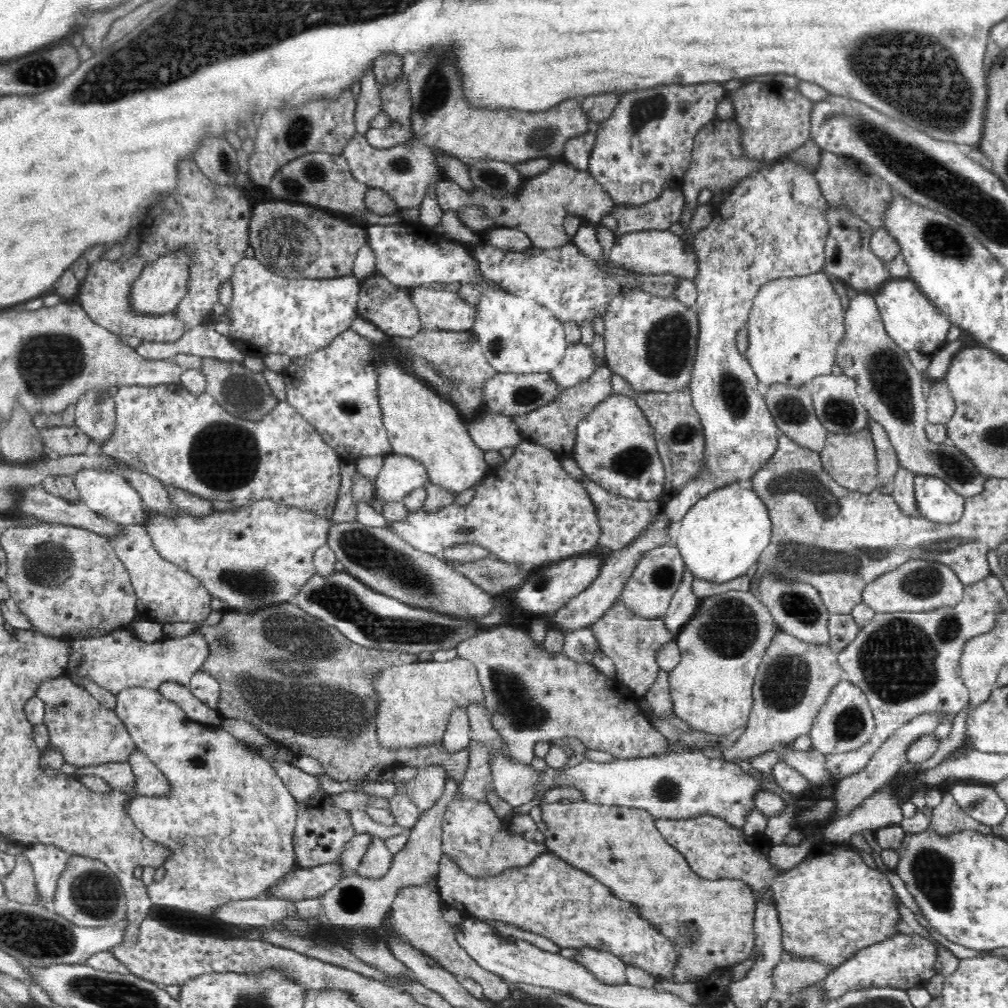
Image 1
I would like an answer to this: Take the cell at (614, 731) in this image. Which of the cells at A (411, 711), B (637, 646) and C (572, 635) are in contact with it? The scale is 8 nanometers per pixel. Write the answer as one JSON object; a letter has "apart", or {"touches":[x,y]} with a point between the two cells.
{"A":{"touches":[476,673]},"B":{"touches":[627,686]},"C":{"touches":[576,661]}}

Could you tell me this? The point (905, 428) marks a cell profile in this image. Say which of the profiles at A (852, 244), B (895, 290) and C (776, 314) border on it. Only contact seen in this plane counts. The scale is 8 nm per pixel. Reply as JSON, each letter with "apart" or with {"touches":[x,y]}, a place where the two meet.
{"A":{"touches":[865,292]},"B":{"touches":[885,328]},"C":{"touches":[840,340]}}

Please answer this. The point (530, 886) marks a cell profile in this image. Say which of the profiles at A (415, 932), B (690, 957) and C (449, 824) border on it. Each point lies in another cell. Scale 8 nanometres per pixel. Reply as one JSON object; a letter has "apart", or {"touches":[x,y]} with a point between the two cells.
{"A":{"touches":[436,890]},"B":{"touches":[625,900]},"C":{"touches":[490,874]}}

